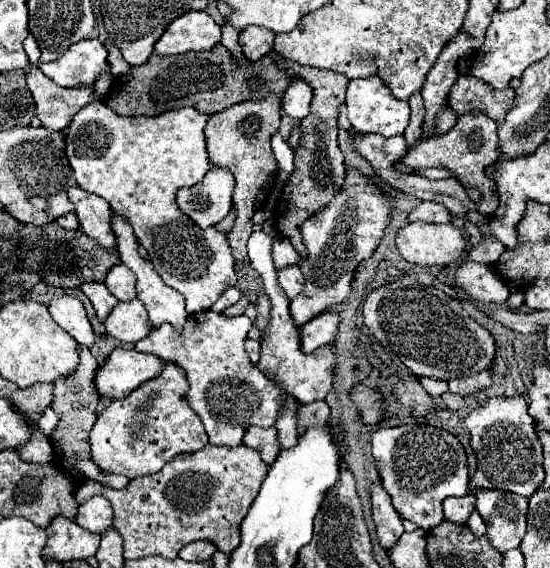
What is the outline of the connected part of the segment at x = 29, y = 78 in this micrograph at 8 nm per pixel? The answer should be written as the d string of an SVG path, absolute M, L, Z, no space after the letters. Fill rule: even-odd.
M31 34L25 38L23 46L25 46L25 52L27 52L31 65L29 74L26 75L27 88L29 88L31 94L33 94L33 100L35 100L35 106L37 106L37 116L39 116L39 120L41 120L41 124L43 124L45 128L63 130L63 128L69 126L71 118L73 118L83 106L87 106L87 104L91 104L92 102L101 102L105 98L99 97L95 100L93 89L90 87L61 88L61 86L55 86L38 67L41 50Z

